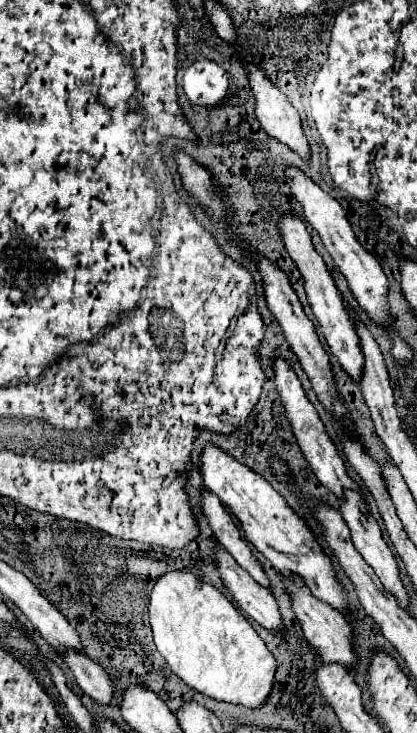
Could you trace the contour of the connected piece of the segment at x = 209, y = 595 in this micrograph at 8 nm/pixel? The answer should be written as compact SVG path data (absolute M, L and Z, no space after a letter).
M177 570L163 574L151 592L149 622L159 654L195 692L247 708L267 702L273 690L275 658L247 618L215 586Z

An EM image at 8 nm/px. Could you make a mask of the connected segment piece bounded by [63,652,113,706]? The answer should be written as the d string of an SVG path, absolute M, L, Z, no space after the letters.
M67 652L65 654L65 664L69 666L71 674L75 676L75 682L79 688L97 704L109 706L113 702L113 684L107 672L93 660L89 660L85 654L75 654Z

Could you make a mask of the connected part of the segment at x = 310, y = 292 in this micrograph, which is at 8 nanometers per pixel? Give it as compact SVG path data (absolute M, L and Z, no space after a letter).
M293 214L283 216L279 222L279 228L281 228L281 236L283 236L283 242L285 242L289 256L295 260L295 264L305 280L307 300L309 300L309 304L321 324L321 330L323 330L323 336L331 348L331 354L337 356L337 360L341 362L341 366L345 368L349 378L353 378L353 382L361 382L361 378L363 378L363 352L361 352L361 340L357 334L357 326L355 326L355 320L349 316L349 312L341 300L341 294L335 288L335 282L325 268L321 254L315 252L313 242L305 230L305 224L297 216L293 216Z

